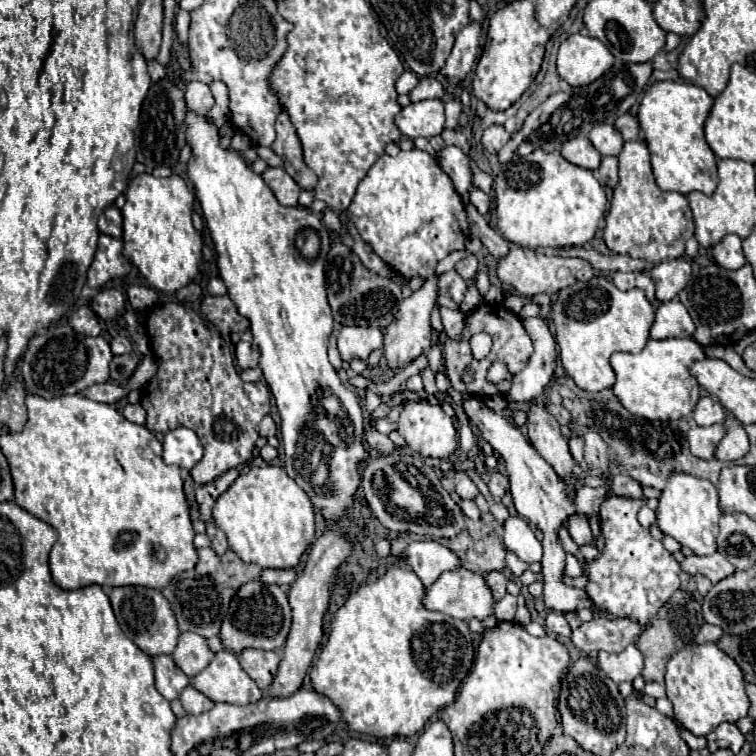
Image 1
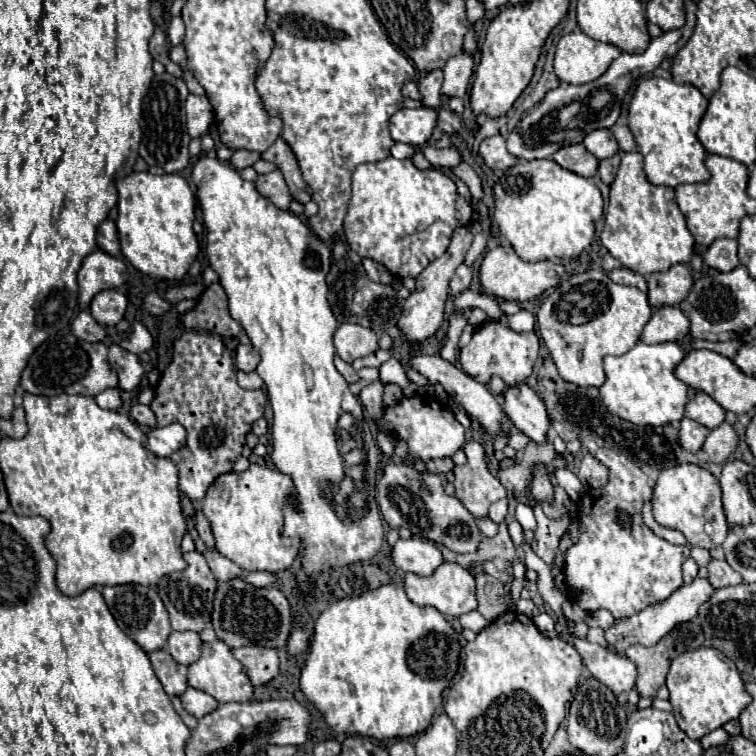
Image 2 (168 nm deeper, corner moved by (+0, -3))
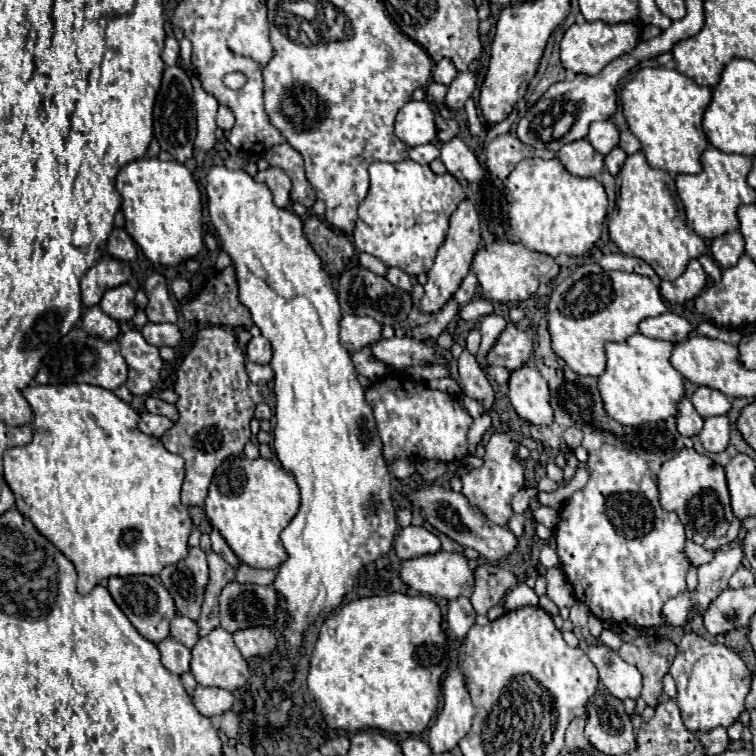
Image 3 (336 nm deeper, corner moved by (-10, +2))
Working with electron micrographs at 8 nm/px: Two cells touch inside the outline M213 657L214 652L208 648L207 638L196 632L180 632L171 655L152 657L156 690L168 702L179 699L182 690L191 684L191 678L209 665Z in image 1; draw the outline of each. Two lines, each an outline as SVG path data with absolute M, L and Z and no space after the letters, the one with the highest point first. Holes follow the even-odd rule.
M180 632L171 657L186 676L193 678L210 664L214 652L208 648L207 638L199 636L196 632Z
M163 654L152 657L152 664L155 671L155 687L160 695L172 702L179 699L182 690L191 684L191 678L176 666L176 662L171 655Z

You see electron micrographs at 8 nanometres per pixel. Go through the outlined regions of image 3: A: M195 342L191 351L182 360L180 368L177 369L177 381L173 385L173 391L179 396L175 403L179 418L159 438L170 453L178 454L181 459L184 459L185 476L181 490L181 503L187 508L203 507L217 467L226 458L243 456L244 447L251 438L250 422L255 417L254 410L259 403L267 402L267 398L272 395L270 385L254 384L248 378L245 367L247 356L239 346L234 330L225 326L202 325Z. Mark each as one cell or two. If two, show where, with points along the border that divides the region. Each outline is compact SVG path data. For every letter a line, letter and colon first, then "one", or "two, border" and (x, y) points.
A: one

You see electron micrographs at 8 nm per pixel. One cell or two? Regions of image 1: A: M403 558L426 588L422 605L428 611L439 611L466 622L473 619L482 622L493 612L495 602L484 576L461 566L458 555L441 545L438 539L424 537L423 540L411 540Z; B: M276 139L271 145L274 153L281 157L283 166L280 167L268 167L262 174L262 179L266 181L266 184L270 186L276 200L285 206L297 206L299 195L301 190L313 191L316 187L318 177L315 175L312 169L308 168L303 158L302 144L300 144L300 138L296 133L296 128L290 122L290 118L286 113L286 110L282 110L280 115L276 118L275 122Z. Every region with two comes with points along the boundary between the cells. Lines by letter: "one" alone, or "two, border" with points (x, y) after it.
A: two, border (460, 566), (458, 565), (455, 568), (444, 571), (426, 588)
B: two, border (283, 166), (291, 178), (300, 190)

